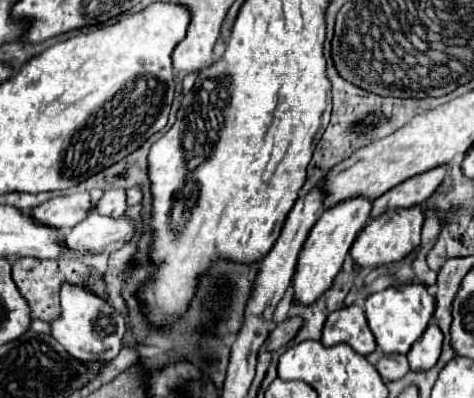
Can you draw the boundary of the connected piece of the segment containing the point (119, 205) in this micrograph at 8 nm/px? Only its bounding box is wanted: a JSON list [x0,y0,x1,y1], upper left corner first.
[96,190,126,218]

